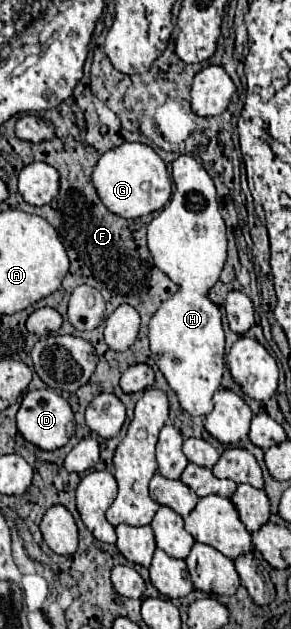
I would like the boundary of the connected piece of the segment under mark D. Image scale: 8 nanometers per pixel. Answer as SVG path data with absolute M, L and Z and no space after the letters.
M40 389L40 391L28 391L20 403L18 415L18 433L32 445L40 447L42 451L54 451L68 443L68 439L74 435L76 421L74 413L64 397L60 397L54 389Z

